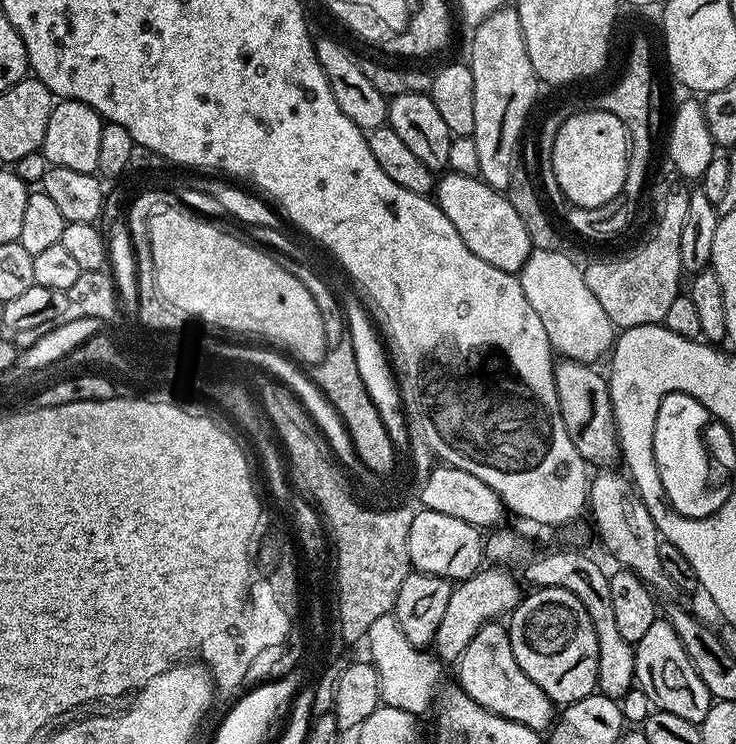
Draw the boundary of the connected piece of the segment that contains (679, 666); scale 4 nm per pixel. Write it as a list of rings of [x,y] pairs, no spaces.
[[[658,618],[649,632],[636,643],[634,651],[636,684],[648,695],[651,703],[659,711],[678,714],[678,718],[686,718],[691,724],[703,724],[714,701],[706,690],[706,682],[698,678],[698,670],[694,670],[690,654],[686,654],[678,634],[674,634],[674,626],[667,619]]]

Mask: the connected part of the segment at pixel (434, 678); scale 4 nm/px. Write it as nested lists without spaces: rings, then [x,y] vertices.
[[[392,614],[376,619],[370,626],[367,644],[370,663],[378,670],[381,704],[406,710],[417,718],[423,717],[423,712],[428,707],[428,711],[433,707],[438,696],[436,683],[440,680],[441,661],[431,651],[415,648],[406,638],[406,634],[402,634],[396,617]]]

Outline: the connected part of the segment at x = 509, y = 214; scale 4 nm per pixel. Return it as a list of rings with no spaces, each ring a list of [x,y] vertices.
[[[445,171],[435,181],[434,199],[442,214],[454,222],[454,230],[462,234],[462,242],[466,242],[466,246],[470,246],[470,250],[474,250],[482,262],[490,262],[490,266],[498,270],[516,274],[534,251],[527,226],[511,206],[507,195],[491,188],[482,179]]]

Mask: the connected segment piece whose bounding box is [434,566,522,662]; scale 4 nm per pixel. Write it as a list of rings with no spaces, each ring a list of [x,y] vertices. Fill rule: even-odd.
[[[484,566],[470,578],[459,581],[450,594],[450,602],[438,625],[434,641],[434,652],[441,661],[459,661],[460,656],[470,646],[470,638],[478,634],[484,624],[490,624],[501,619],[500,615],[511,613],[520,603],[522,591],[520,584],[507,572],[504,566]],[[492,567],[492,568],[488,568]]]

